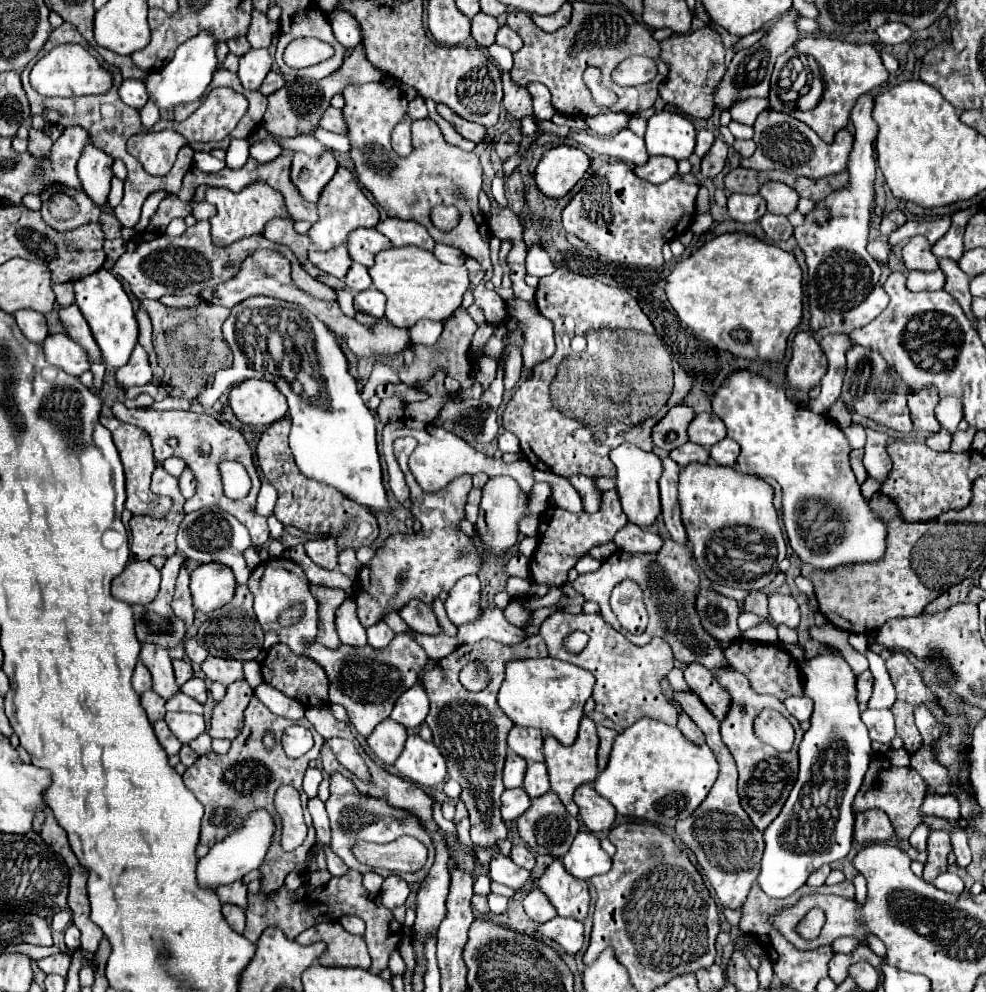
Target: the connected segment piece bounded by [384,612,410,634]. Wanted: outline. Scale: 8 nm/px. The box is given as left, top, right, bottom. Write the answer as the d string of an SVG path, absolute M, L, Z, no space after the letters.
M388 614L386 618L384 618L384 622L396 632L396 634L400 634L400 632L410 632L410 628L408 628L408 624L400 618L400 614Z

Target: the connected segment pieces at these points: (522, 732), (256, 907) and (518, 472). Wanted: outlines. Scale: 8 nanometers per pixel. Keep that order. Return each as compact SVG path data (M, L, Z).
M514 726L508 734L508 746L518 756L522 756L528 762L542 762L542 732L538 728L518 728Z
M348 870L340 878L330 878L324 886L318 886L318 888L314 888L310 884L302 884L294 892L290 892L290 890L286 890L282 886L274 894L264 894L264 892L248 894L248 910L246 910L248 922L246 922L244 936L252 944L256 944L258 938L260 938L260 934L268 926L274 926L274 928L284 930L284 934L290 940L294 940L300 932L308 930L308 928L312 928L312 926L316 926L320 922L336 922L336 920L340 920L342 916L348 916L348 914L356 914L356 916L360 916L366 922L364 940L366 940L368 950L370 950L370 956L372 956L370 972L372 974L380 974L382 970L388 968L388 958L390 958L390 952L392 952L386 946L386 940L392 934L390 932L390 920L394 916L392 916L392 910L388 910L380 902L380 896L378 894L366 892L366 888L362 884L362 874L356 872L356 870Z
M400 418L396 422L390 422L384 426L384 434L382 434L382 446L384 446L384 458L386 458L386 464L388 464L388 484L390 484L390 490L394 492L396 500L400 504L406 502L406 482L404 482L404 476L400 474L398 470L398 462L394 458L394 452L392 452L392 442L400 436L414 436L418 440L418 446L414 450L414 464L410 464L410 472L414 474L418 486L424 490L424 492L438 492L442 490L446 484L450 484L454 478L462 476L462 474L476 474L476 472L484 472L488 476L500 476L500 474L506 474L510 478L514 478L522 492L526 496L530 496L530 488L534 486L534 468L528 460L518 460L518 462L504 462L502 458L494 458L494 456L486 456L482 450L474 448L472 444L466 444L460 436L454 436L454 432L446 432L444 428L438 428L436 424L428 424L428 422L416 422L412 418Z

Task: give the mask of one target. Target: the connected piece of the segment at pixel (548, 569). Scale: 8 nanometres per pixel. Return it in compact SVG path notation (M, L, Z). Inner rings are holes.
M608 490L602 494L600 510L594 514L578 512L572 514L568 510L562 510L558 506L548 506L540 516L538 526L538 548L534 550L530 558L530 578L536 584L546 586L564 586L568 582L568 570L574 568L574 564L590 552L590 548L606 544L614 538L614 534L626 526L626 514L620 508L620 500L616 490Z

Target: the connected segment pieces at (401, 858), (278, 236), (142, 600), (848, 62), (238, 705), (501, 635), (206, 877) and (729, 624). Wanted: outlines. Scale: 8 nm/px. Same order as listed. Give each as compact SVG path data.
M402 836L390 844L362 842L352 848L354 858L370 868L386 868L390 872L418 872L426 864L426 846L410 836Z
M274 218L274 220L270 220L270 222L266 224L266 228L264 228L264 236L266 236L268 240L276 242L276 244L286 244L286 246L296 254L296 258L300 260L302 268L304 268L310 276L314 276L316 280L328 284L328 286L334 288L334 290L344 286L342 280L334 278L334 276L330 276L330 274L326 274L326 272L322 272L322 270L318 270L316 266L310 264L308 254L306 254L306 250L308 250L308 246L310 246L310 238L308 238L308 236L300 236L300 234L294 230L294 226L292 226L290 220L286 220L286 218Z
M130 560L120 576L112 580L112 594L128 604L150 604L160 586L160 572L150 560Z
M805 37L799 40L794 48L798 55L802 53L814 58L818 56L818 66L822 70L822 82L824 82L824 94L814 110L792 112L792 116L808 124L824 142L832 142L834 134L846 128L850 120L850 112L858 96L882 86L888 80L880 52L870 44L850 44L850 42L830 37Z
M246 680L232 682L226 690L226 696L214 706L212 724L210 724L208 734L212 738L234 740L244 726L244 710L252 694L254 690L248 686Z
M488 606L482 610L480 618L458 628L460 644L474 644L482 638L492 638L500 644L520 644L528 634L522 628L512 626L498 606Z
M258 808L258 810L250 812L248 818L242 822L242 826L238 826L222 842L214 844L210 848L210 852L198 860L198 882L200 882L200 886L216 888L220 884L230 884L234 880L244 878L244 874L260 868L260 864L264 862L264 856L272 844L274 830L276 830L276 824L274 824L274 818L270 816L268 810Z
M700 588L696 606L698 606L702 626L712 636L716 636L718 642L732 644L734 640L740 638L740 630L738 630L736 620L742 610L736 600L726 598L714 590Z

